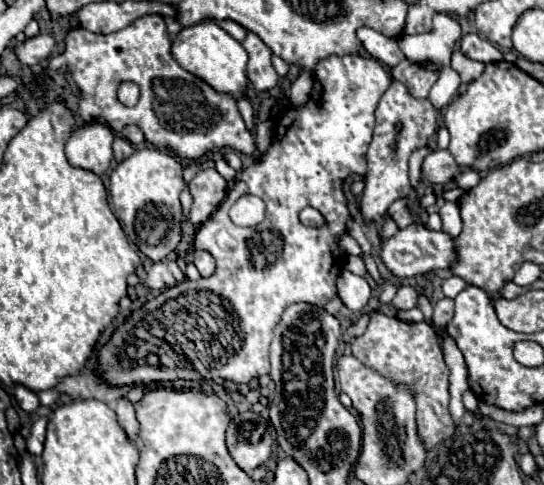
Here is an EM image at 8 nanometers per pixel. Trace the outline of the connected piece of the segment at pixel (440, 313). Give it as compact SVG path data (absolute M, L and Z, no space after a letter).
M440 299L434 307L434 323L440 327L446 327L454 317L454 299Z

